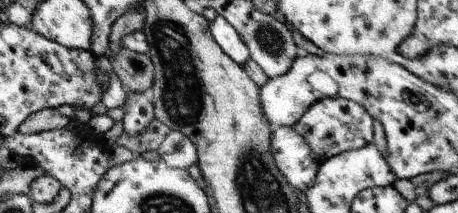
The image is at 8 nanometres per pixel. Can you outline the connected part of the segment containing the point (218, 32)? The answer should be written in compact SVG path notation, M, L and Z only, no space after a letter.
M216 16L210 22L210 32L215 43L222 49L222 52L235 63L243 66L250 59L247 46L223 17Z

